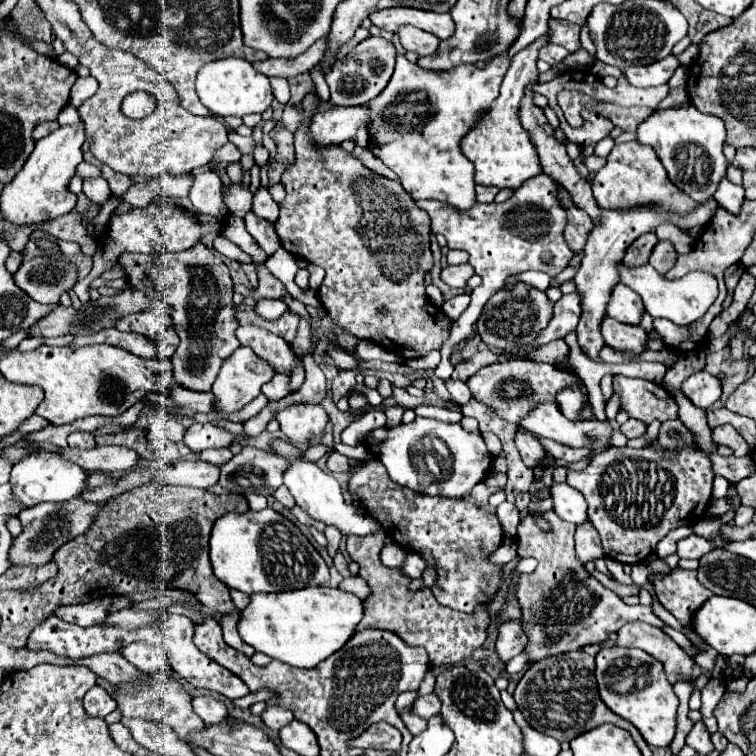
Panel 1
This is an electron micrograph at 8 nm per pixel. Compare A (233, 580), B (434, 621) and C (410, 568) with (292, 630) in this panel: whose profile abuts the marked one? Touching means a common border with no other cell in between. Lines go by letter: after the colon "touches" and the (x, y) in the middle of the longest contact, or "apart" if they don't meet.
A: touches (288, 590)
B: touches (363, 615)
C: apart

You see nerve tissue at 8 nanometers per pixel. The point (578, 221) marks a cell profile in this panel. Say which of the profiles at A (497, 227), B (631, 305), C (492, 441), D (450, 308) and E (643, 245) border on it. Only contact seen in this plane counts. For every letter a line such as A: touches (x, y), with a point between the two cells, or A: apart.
A: touches (566, 222)
B: apart
C: apart
D: apart
E: apart

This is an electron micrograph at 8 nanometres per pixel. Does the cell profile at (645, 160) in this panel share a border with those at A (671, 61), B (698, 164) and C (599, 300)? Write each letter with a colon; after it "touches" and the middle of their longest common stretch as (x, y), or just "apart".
A: apart
B: touches (666, 171)
C: touches (653, 207)

